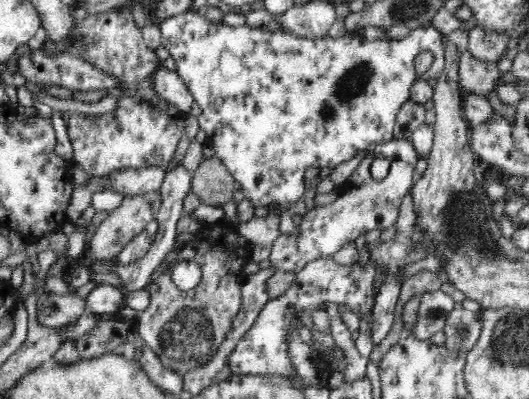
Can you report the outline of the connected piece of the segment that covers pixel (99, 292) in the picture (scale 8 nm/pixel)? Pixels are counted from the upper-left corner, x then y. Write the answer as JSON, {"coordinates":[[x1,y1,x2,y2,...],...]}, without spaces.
{"coordinates":[[97,285,84,297,85,312,94,315,112,315,125,304,123,291,114,285]]}

